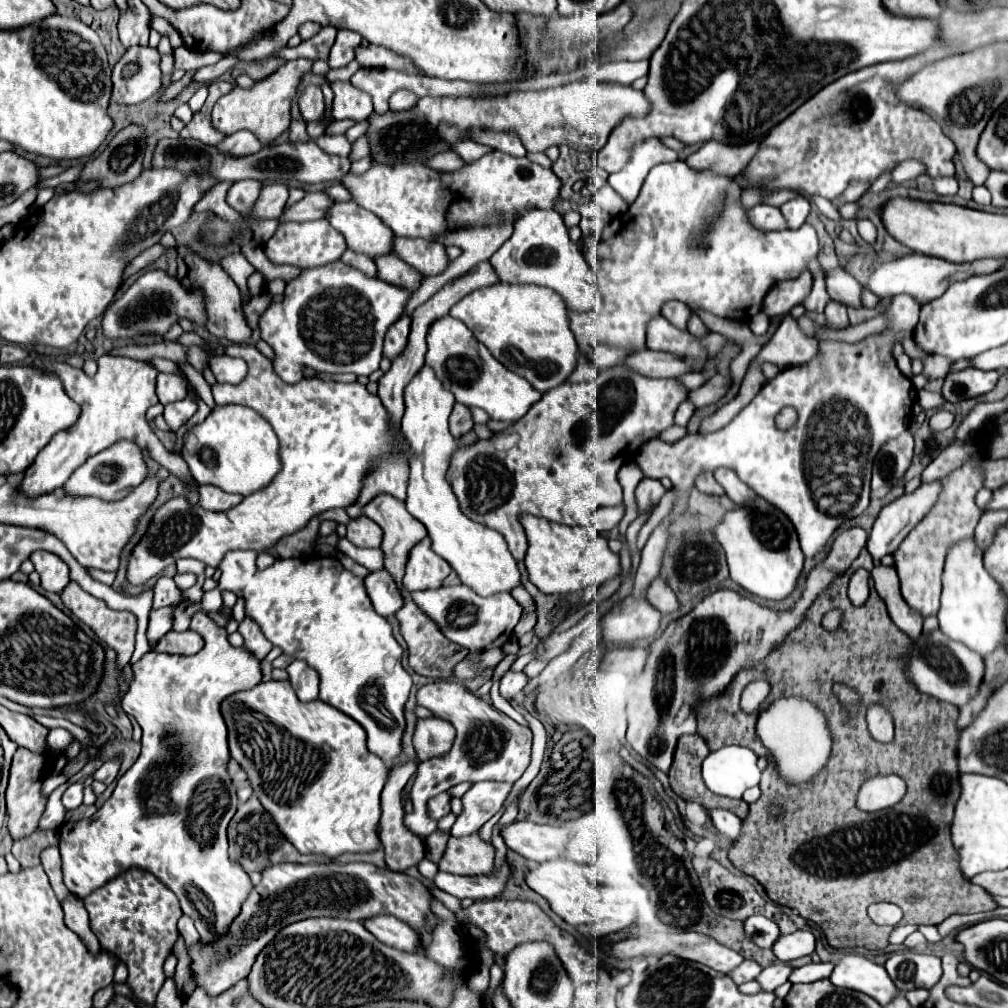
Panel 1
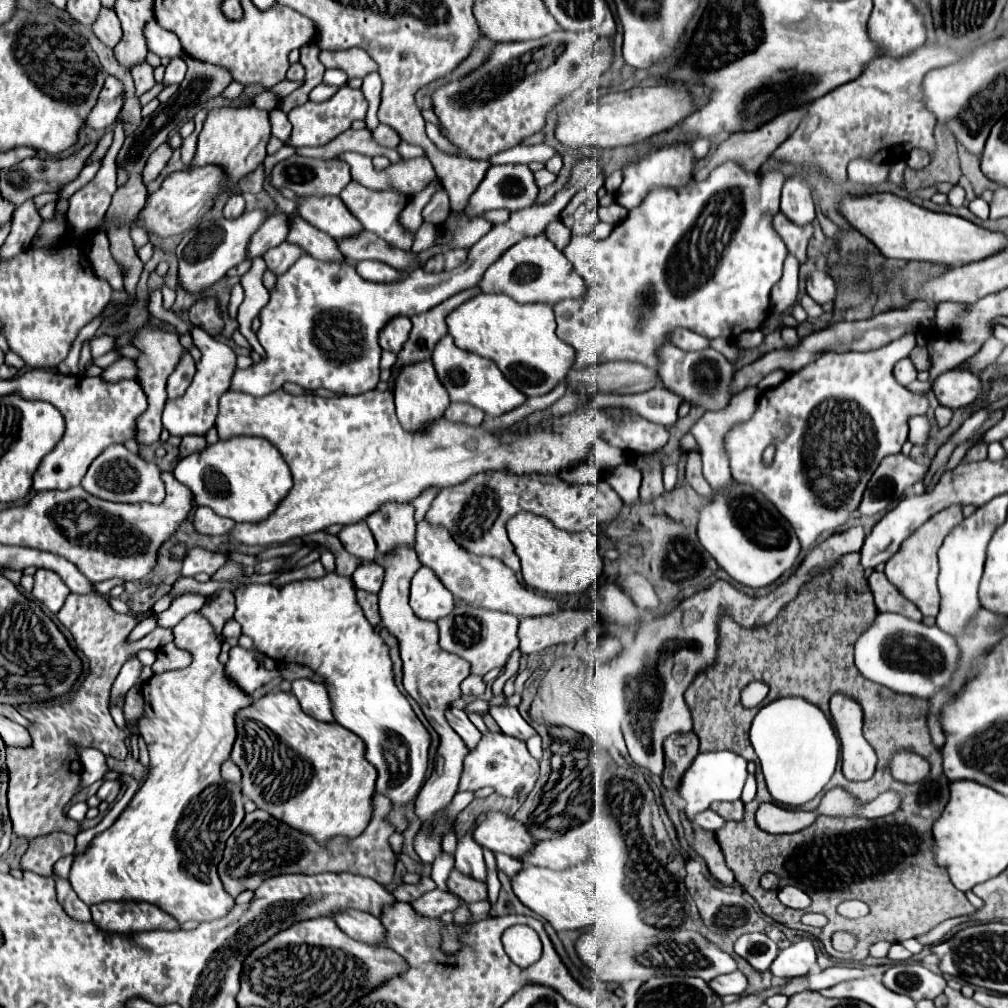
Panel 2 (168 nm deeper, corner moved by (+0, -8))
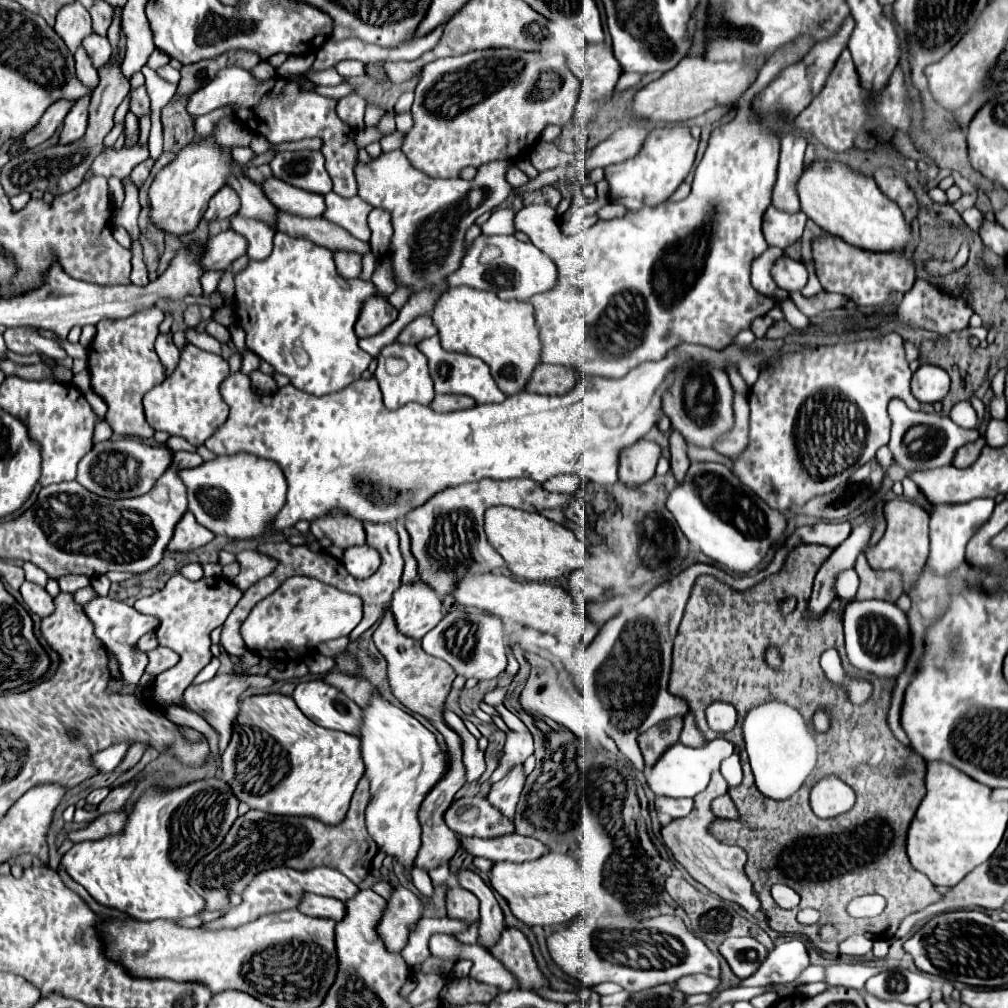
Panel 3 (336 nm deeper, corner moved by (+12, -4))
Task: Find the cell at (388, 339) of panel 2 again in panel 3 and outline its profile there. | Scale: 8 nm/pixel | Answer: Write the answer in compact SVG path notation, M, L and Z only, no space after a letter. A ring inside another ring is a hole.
M371 296L361 306L363 308L355 322L355 334L359 338L379 334L387 324L391 324L397 318L397 310L393 306L389 306L389 302L385 298Z

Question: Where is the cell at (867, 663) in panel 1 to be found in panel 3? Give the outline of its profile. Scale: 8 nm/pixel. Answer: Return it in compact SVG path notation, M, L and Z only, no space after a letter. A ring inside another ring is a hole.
M797 544L787 554L785 564L777 574L767 576L745 592L729 588L725 582L715 580L715 576L699 576L693 584L679 632L675 636L673 672L669 680L669 692L687 700L689 710L695 714L697 728L703 734L705 708L715 700L735 706L735 728L741 728L751 708L769 700L779 700L797 708L807 722L819 708L831 718L829 730L825 734L817 734L815 738L819 752L815 770L789 800L771 800L757 790L745 748L741 748L743 782L735 788L729 788L729 796L733 798L740 818L716 818L711 824L711 834L719 842L733 846L737 844L747 852L749 858L745 872L753 882L757 896L761 898L769 926L781 934L803 934L823 952L837 952L837 944L853 934L875 934L873 938L889 940L893 938L901 918L941 898L931 880L911 868L905 852L907 822L911 822L915 808L925 796L925 760L909 746L899 744L887 728L885 716L893 684L883 682L883 678L875 674L855 670L849 664L843 644L841 614L825 612L825 616L803 622L813 578L831 552L833 550L827 546ZM707 588L719 594L721 600L717 606L707 602ZM789 594L797 598L797 608L789 616L783 616L779 612L779 604ZM769 646L777 646L781 650L783 666L779 672L771 670L763 660L765 648ZM827 648L835 648L839 652L847 674L873 684L873 694L865 704L851 704L845 690L827 680L819 666L819 656ZM825 776L841 778L855 790L857 796L855 806L849 812L831 820L817 818L809 808L809 792ZM793 844L799 844L799 858L779 858L785 856ZM761 870L767 872L767 880L759 878ZM773 884L791 886L801 896L799 906L793 910L775 908L775 900L769 900ZM865 894L881 894L887 900L883 914L875 918L851 918L845 910L847 904ZM801 908L819 910L821 920L813 926L799 924L795 914ZM827 922L837 930L837 936L831 942L819 936L821 926Z

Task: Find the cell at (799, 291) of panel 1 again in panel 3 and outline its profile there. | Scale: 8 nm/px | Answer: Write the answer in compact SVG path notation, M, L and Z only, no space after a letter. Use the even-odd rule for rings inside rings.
M767 248L759 258L753 260L751 264L751 284L757 292L771 296L777 284L771 280L771 264L783 254L779 248Z

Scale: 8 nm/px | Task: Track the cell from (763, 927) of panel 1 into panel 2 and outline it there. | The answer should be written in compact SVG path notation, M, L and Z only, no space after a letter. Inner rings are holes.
M751 932L751 934L743 934L735 942L735 952L741 958L745 958L747 962L751 962L757 970L763 972L775 960L779 948L777 948L777 944L767 934L763 934L763 932Z

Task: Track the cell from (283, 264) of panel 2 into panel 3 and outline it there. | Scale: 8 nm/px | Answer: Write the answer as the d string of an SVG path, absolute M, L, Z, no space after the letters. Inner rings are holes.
M235 214L233 220L229 222L229 230L233 230L235 234L243 234L245 236L249 258L263 260L267 254L271 254L273 230L267 230L265 222L243 218L243 216Z

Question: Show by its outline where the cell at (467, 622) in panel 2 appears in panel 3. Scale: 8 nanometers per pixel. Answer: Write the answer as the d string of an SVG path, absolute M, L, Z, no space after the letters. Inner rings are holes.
M451 612L447 614L425 638L423 650L435 658L445 660L453 666L453 670L463 678L475 680L495 680L507 668L507 644L501 618L489 614L475 614L475 612Z

